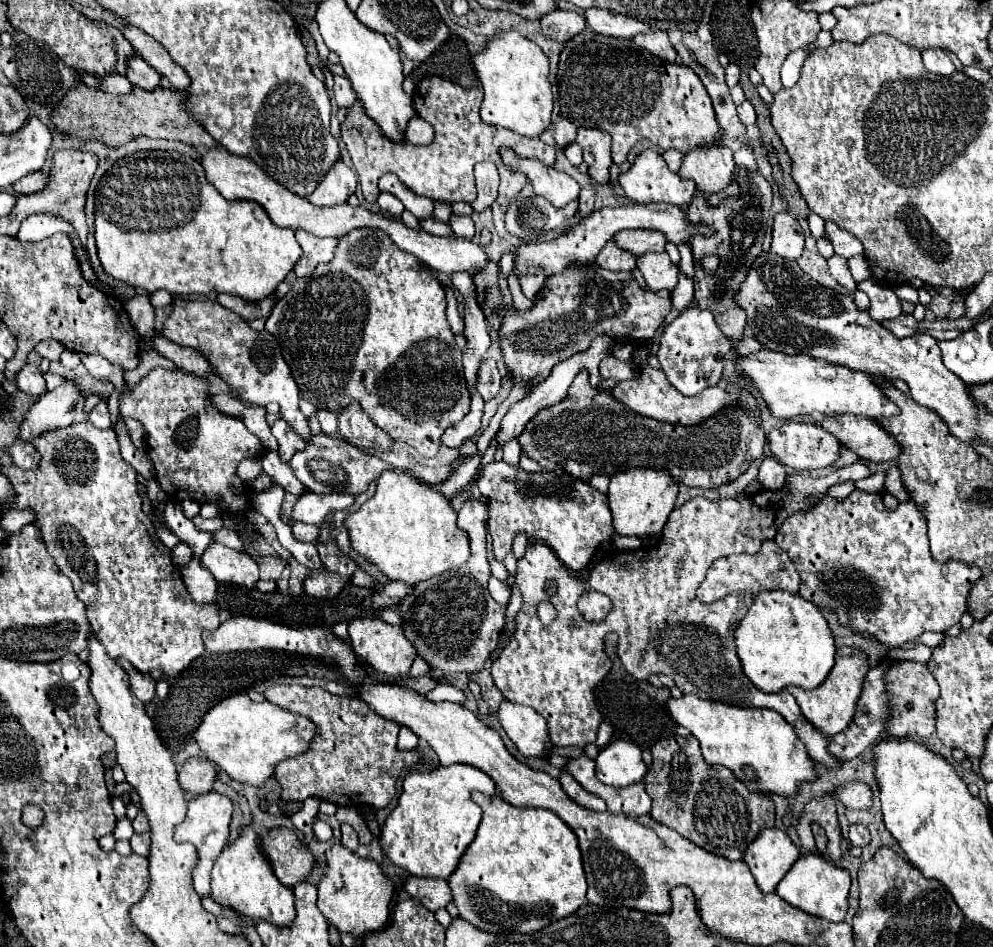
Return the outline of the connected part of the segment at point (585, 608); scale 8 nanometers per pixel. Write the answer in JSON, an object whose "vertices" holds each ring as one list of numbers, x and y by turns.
{"vertices":[[586,591,580,595,577,606,586,621,600,623,610,611,610,599,603,593]]}

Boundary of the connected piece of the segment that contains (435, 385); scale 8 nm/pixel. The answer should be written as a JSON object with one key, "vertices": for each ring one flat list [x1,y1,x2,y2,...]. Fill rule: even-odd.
{"vertices":[[362,229,362,231,352,231,350,235,346,235,346,239,340,239,338,255,334,257,332,263,316,267,316,271,308,277,296,279,292,291,278,299,274,311,266,319,266,329,280,341,282,355,284,355,286,363,290,365,290,371,292,371,296,383,298,383,302,399,310,401,316,409,326,407,334,413,338,413,348,403,358,401,362,405,362,409,370,415,370,419,382,431,386,431,392,439,400,439,400,441,412,445,426,459,430,459,438,453,440,437,444,435,444,431,450,425,458,423,470,411,468,385,466,385,464,369,462,369,462,355,460,355,460,349,456,345,454,333,450,331,450,323,446,319,446,291,444,291,440,279,436,277,436,273,430,267,418,263,418,259,414,259,414,255,406,255,406,253,398,251,398,247,392,243,392,239,384,231]]}

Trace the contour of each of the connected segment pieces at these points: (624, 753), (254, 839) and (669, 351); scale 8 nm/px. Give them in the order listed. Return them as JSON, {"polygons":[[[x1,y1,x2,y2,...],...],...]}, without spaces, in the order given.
{"polygons":[[[614,739,596,757,596,777,610,787,628,787,630,783,642,781,644,775,642,749,632,741]],[[246,825,240,829,240,837,222,849,212,867,212,899,224,907,232,907,240,915,252,917,254,921,266,919,278,927,286,927,296,915,294,893,274,875,270,861,262,853,262,841,258,837,256,829]],[[690,309,682,311,662,333,658,347,658,361,666,379,682,393,682,395,698,395,710,385,716,385,722,375,724,359,730,353,730,339,720,331,714,315,706,309]]]}

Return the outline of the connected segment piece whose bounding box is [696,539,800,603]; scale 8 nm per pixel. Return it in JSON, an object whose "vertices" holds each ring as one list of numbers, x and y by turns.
{"vertices":[[768,539,762,543,760,551,756,555,730,555,722,557,712,563,710,571,706,573,706,579,696,591,696,597,700,603,714,603,728,593,750,593,758,595,762,591,772,591,772,589,782,589,790,593,798,593,800,589,800,577,790,563,790,557,776,545,774,539]]}

